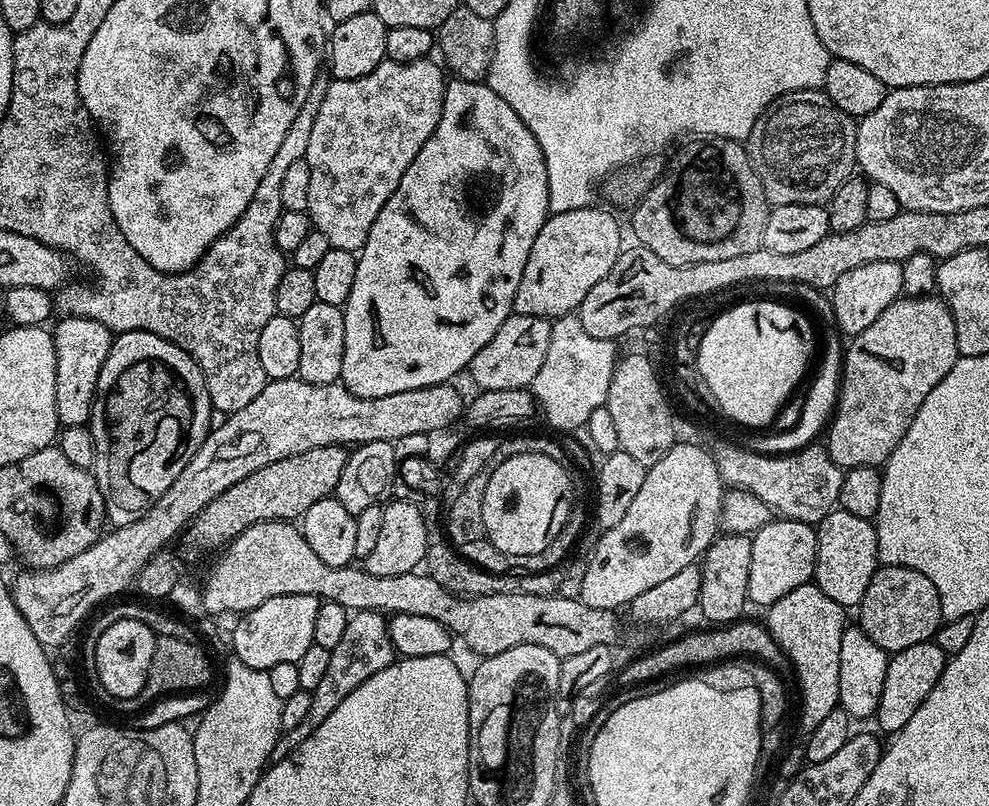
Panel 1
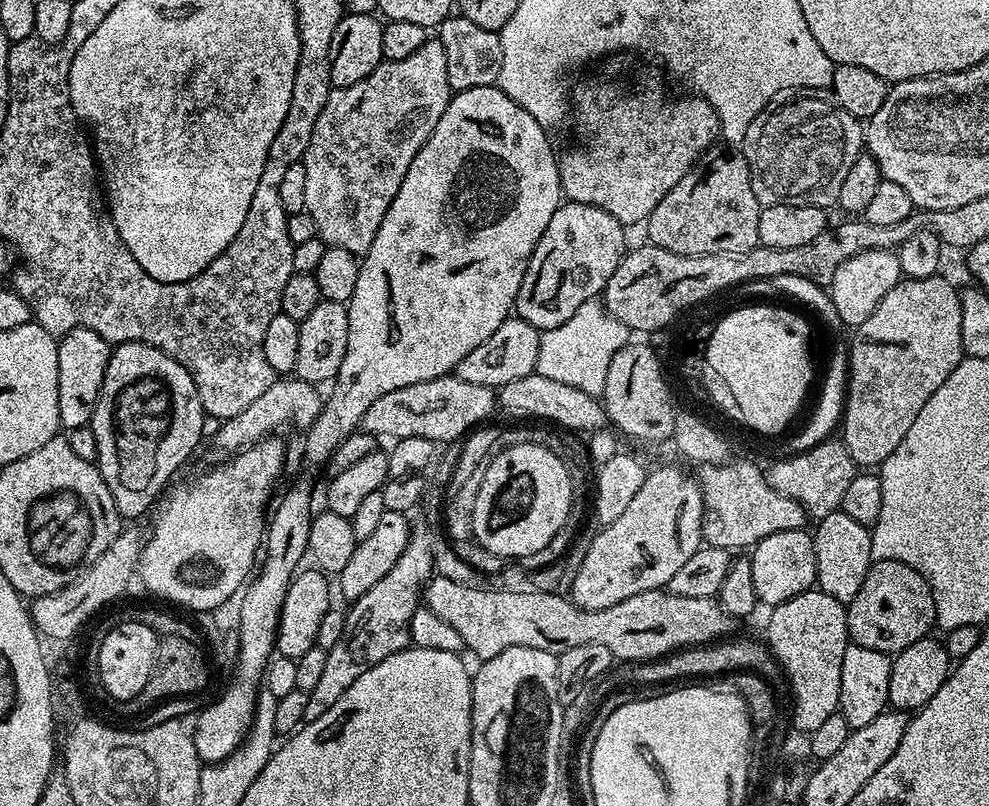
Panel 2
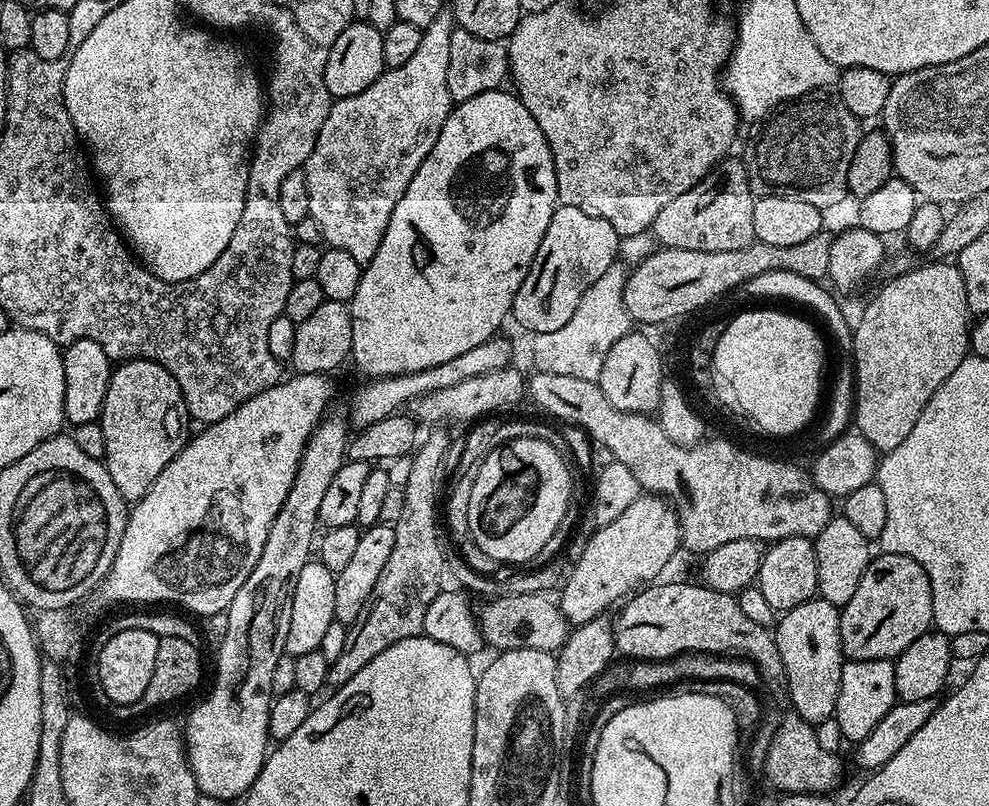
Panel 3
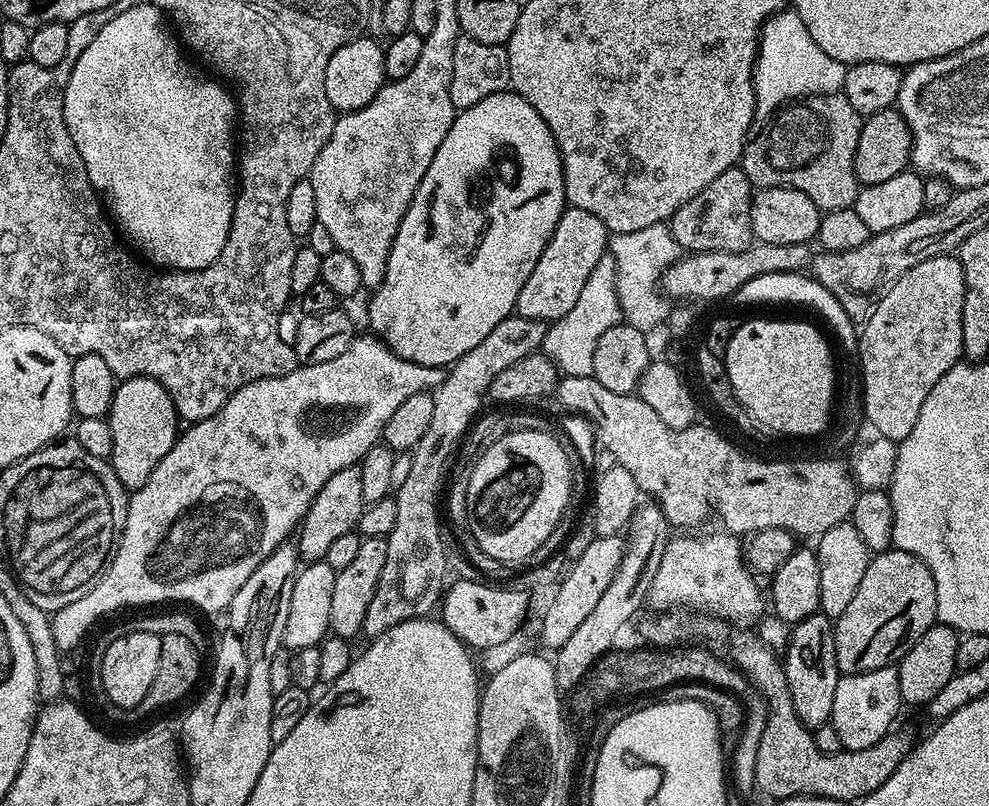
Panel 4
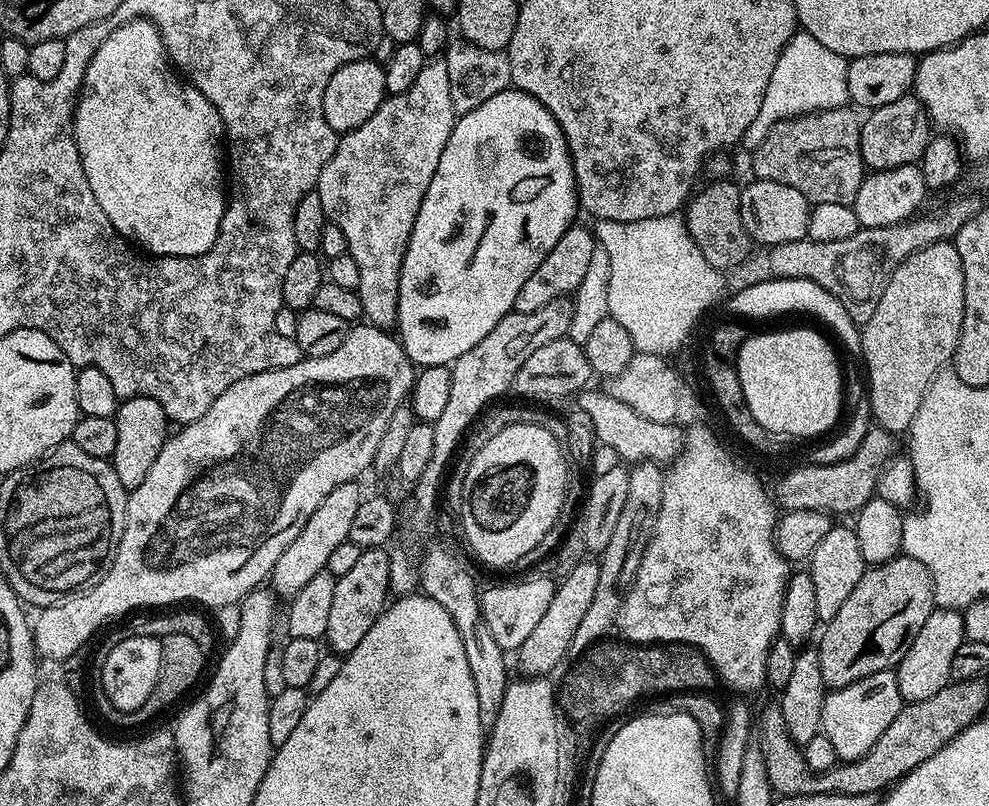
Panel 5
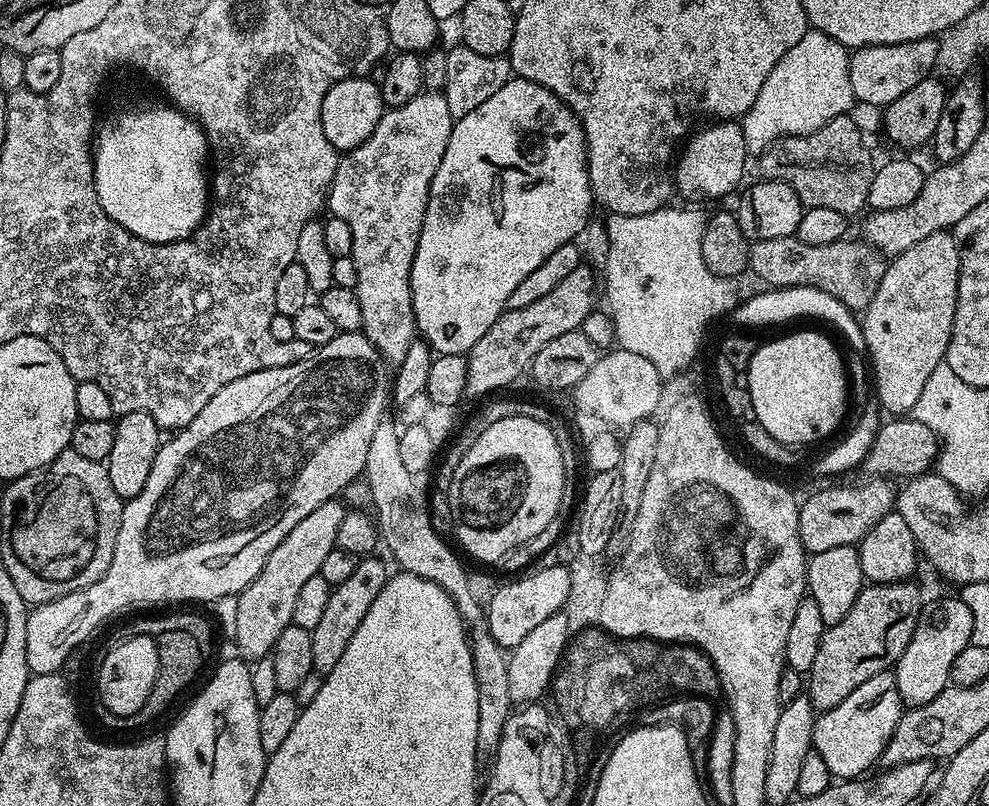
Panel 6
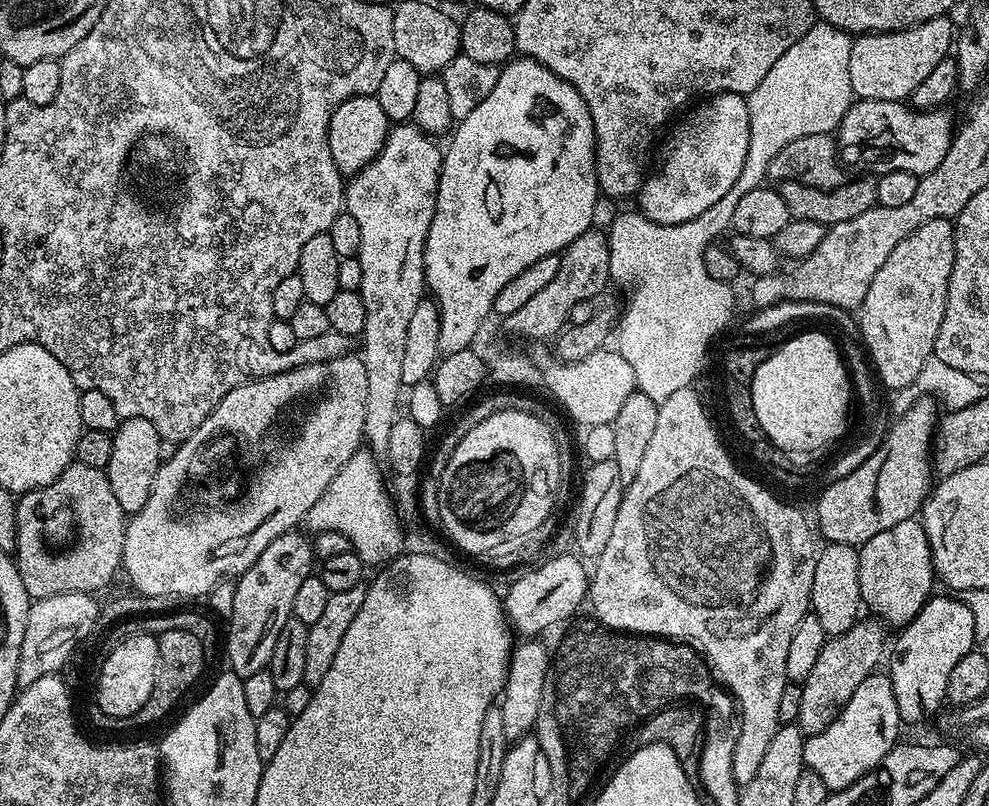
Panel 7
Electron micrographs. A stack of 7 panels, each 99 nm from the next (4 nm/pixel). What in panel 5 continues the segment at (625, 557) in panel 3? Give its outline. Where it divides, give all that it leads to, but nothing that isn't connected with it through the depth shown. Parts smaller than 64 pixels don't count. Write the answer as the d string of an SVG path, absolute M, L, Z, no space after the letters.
M592 558L581 559L580 563L570 570L568 576L563 577L556 584L554 598L550 598L550 607L546 614L542 614L538 626L526 637L526 642L518 650L520 668L525 677L540 678L544 672L552 672L564 660L564 655L569 655L574 638L574 630L582 623L586 610L590 610L590 602L594 602L594 590L598 590L599 563Z

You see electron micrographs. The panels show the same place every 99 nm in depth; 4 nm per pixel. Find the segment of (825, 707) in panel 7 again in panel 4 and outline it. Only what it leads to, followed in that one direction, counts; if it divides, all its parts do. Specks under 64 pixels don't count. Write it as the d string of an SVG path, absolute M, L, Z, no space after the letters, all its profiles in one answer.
M891 547L886 552L877 552L869 559L866 575L854 593L854 599L846 605L841 616L835 617L832 633L834 634L834 654L838 662L838 670L846 676L859 672L869 672L879 668L890 668L899 665L900 660L930 630L936 618L936 587L934 574L930 574L923 562L914 554L906 554L902 550Z

